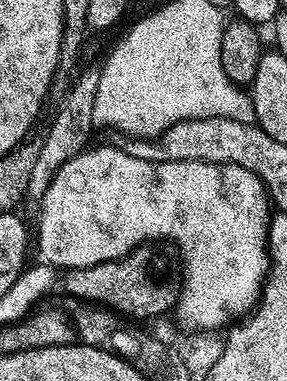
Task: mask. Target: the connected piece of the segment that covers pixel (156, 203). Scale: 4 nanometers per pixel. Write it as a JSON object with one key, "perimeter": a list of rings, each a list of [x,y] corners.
{"perimeter":[[[92,146],[74,159],[66,161],[59,170],[53,174],[51,185],[47,193],[39,201],[41,216],[37,219],[37,235],[35,231],[35,251],[37,249],[40,262],[49,264],[58,269],[72,269],[74,267],[90,267],[99,265],[103,261],[122,259],[130,251],[142,245],[152,244],[153,239],[170,239],[181,250],[179,266],[183,272],[181,277],[181,295],[177,299],[175,319],[182,328],[196,331],[217,331],[234,321],[250,314],[257,306],[261,297],[261,288],[265,285],[265,277],[269,274],[269,220],[271,218],[271,200],[265,194],[265,186],[261,178],[247,169],[234,163],[204,163],[203,161],[163,161],[152,163],[143,161],[139,157],[131,157],[120,146],[96,147]]]}

